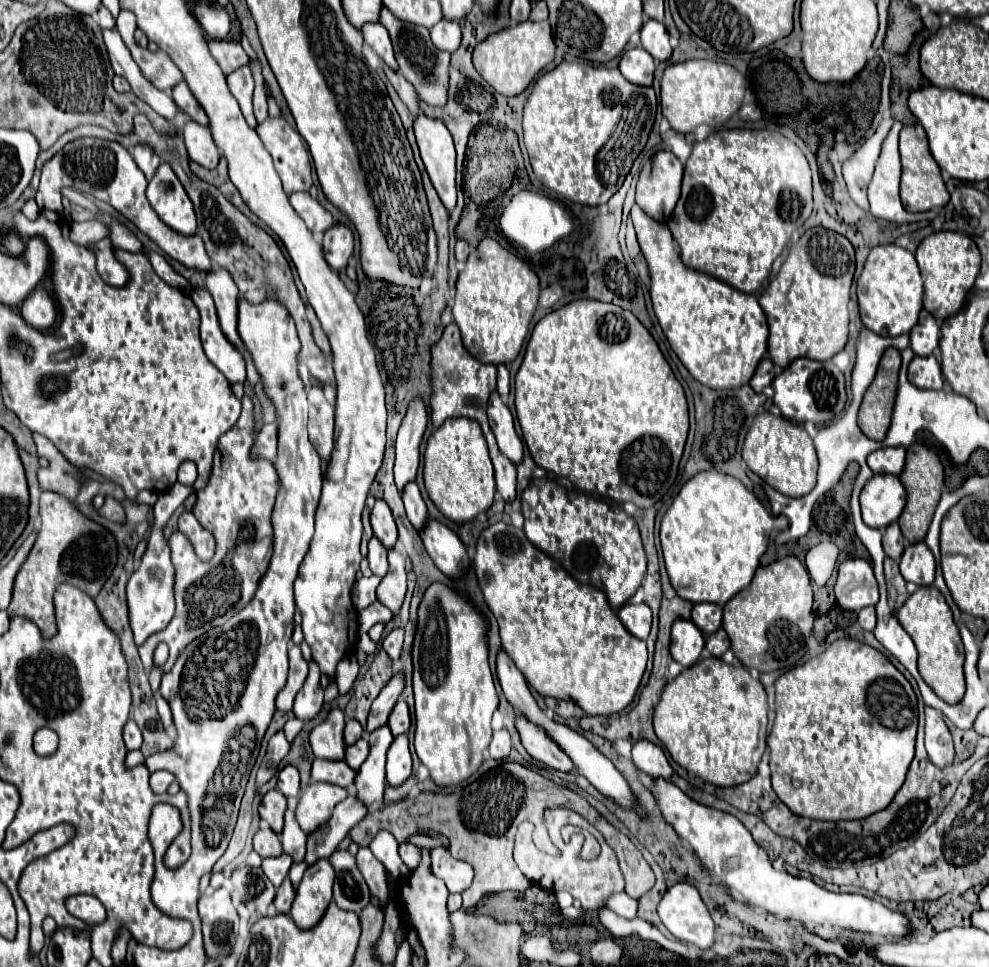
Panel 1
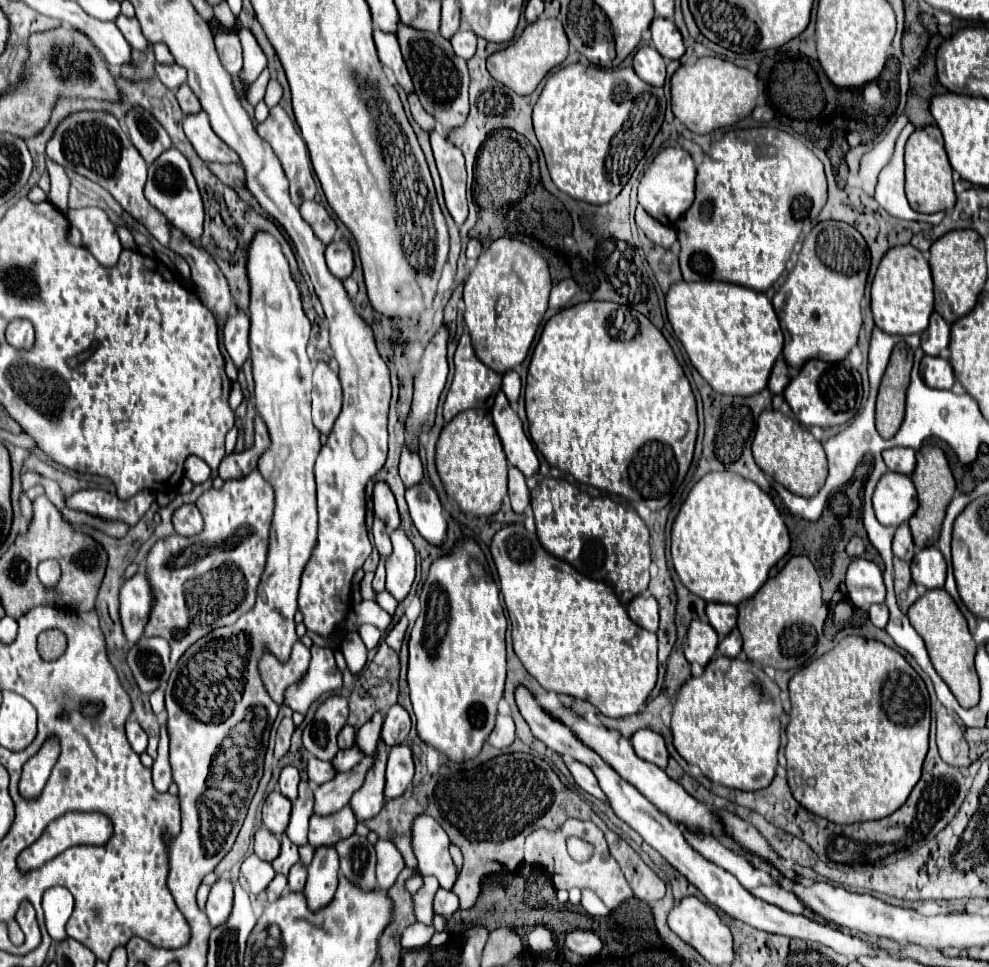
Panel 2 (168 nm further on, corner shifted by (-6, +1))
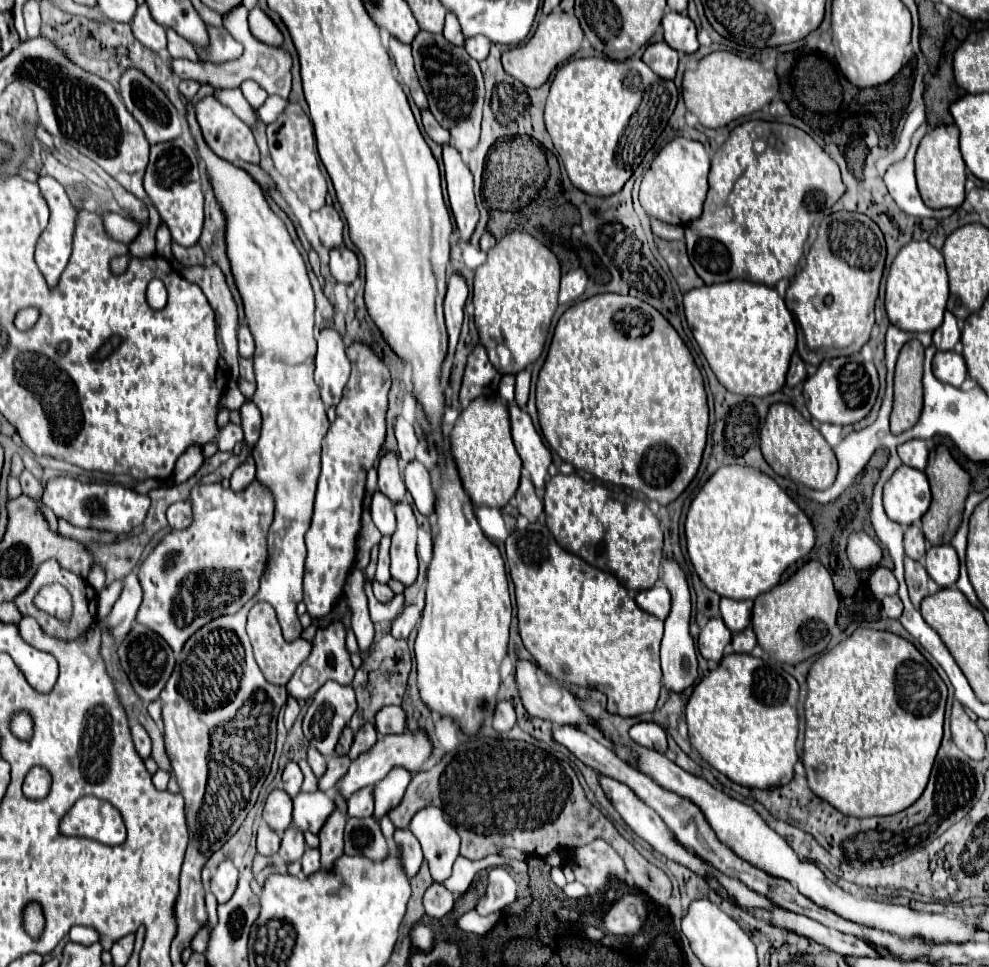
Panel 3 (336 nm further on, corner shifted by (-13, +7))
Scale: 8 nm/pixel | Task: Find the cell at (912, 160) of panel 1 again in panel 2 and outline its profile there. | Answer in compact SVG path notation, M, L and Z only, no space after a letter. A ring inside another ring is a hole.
M927 125L927 127L915 129L905 145L905 177L907 177L905 191L907 191L909 205L919 213L937 213L937 211L953 209L955 191L953 191L951 173L953 169L947 161L939 127Z

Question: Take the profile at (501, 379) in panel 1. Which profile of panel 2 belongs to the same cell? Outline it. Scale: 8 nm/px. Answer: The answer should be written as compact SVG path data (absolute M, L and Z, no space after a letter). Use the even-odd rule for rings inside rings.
M507 371L503 375L503 393L507 395L509 403L515 407L517 399L519 399L519 391L521 391L521 379L517 371Z

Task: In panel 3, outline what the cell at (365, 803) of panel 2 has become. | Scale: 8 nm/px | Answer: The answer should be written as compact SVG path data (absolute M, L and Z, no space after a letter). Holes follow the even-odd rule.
M362 789L348 799L348 817L370 817L372 815L372 789Z

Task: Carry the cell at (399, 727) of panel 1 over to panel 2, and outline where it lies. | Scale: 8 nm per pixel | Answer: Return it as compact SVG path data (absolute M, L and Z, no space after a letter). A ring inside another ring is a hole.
M393 705L387 715L385 715L385 723L383 723L383 731L381 731L381 739L385 741L385 745L393 747L393 745L401 745L405 743L407 735L411 729L411 719L409 713L401 707L401 705Z

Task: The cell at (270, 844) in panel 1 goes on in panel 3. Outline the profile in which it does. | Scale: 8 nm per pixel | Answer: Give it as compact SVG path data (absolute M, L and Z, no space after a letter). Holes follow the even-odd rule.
M260 823L258 835L256 835L256 849L260 855L276 855L280 847L280 837L276 831L268 829L266 823Z

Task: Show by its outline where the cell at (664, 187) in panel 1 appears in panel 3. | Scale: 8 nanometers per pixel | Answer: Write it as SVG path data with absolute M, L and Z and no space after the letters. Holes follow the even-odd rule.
M676 137L656 155L640 183L640 205L648 217L670 225L686 225L702 215L702 205L708 193L710 157L700 141Z

